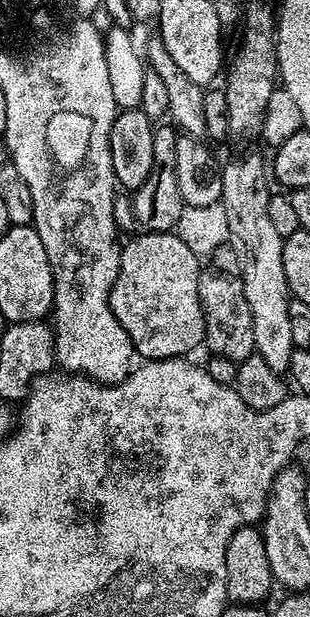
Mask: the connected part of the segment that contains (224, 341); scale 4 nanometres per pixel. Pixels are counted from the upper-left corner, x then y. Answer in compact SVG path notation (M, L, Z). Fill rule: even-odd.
M203 270L199 274L197 294L205 318L205 348L213 355L232 362L256 355L253 342L253 310L249 310L249 302L245 302L242 279L214 270Z

